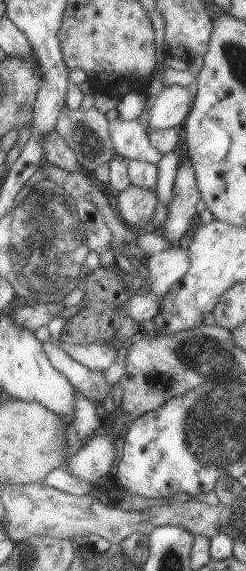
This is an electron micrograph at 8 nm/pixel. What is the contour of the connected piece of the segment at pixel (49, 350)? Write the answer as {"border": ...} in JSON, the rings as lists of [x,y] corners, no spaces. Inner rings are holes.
{"border":[[[42,343],[42,351],[51,366],[89,401],[96,399],[101,403],[105,394],[111,395],[111,386],[104,381],[101,372],[86,369],[83,365],[76,363],[70,359],[67,353],[64,353],[61,347],[59,348],[54,343]]]}

